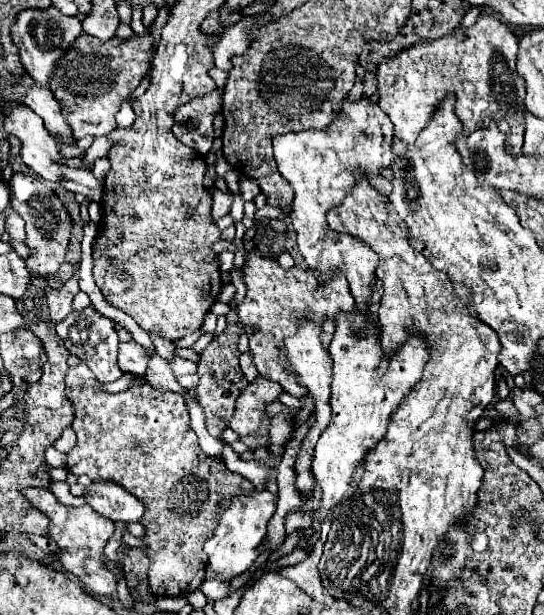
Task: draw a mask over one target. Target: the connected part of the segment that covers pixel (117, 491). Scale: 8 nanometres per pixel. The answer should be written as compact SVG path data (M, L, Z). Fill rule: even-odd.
M93 481L85 489L85 499L97 513L111 521L139 521L145 511L139 499L135 499L113 481Z

